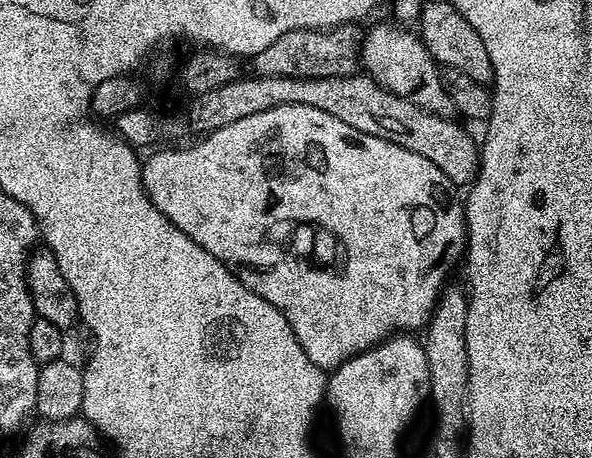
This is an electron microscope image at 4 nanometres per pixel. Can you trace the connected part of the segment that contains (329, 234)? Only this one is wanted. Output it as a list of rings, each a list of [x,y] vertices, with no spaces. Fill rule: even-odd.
[[[306,105],[271,107],[271,111],[259,111],[259,115],[247,115],[247,119],[235,119],[235,123],[227,123],[227,127],[219,127],[213,133],[204,134],[200,139],[194,141],[197,142],[194,145],[187,146],[186,149],[161,147],[156,151],[150,152],[148,154],[148,156],[150,155],[149,158],[147,156],[144,158],[141,167],[141,182],[145,188],[145,194],[151,199],[151,203],[155,203],[155,207],[159,207],[159,211],[163,211],[163,215],[167,215],[167,219],[171,219],[171,223],[175,223],[175,227],[179,227],[179,231],[183,231],[183,235],[195,239],[195,243],[199,243],[199,247],[203,247],[203,251],[215,255],[215,259],[219,259],[219,263],[227,266],[232,271],[233,276],[238,277],[251,291],[255,291],[255,295],[267,299],[267,303],[271,303],[271,307],[275,307],[285,316],[287,323],[291,323],[291,331],[295,331],[295,339],[299,343],[299,347],[303,347],[303,351],[307,351],[307,359],[311,359],[311,363],[315,363],[315,367],[332,371],[338,365],[342,365],[347,358],[353,357],[357,353],[362,353],[365,349],[376,345],[378,341],[394,336],[398,331],[424,330],[433,315],[433,308],[437,306],[437,299],[441,296],[441,290],[446,288],[447,281],[445,281],[445,276],[448,275],[449,268],[460,257],[462,260],[463,254],[467,249],[465,207],[462,198],[459,196],[453,182],[447,179],[447,175],[443,175],[443,171],[439,171],[439,167],[435,167],[435,163],[430,163],[429,160],[423,159],[423,155],[415,155],[415,151],[407,151],[407,147],[399,147],[399,143],[391,143],[387,139],[379,139],[375,135],[367,135],[363,131],[355,131],[355,127],[347,127],[347,123],[341,122],[340,119],[335,119],[335,115],[327,115],[327,111],[319,111],[319,107],[307,107]]]

